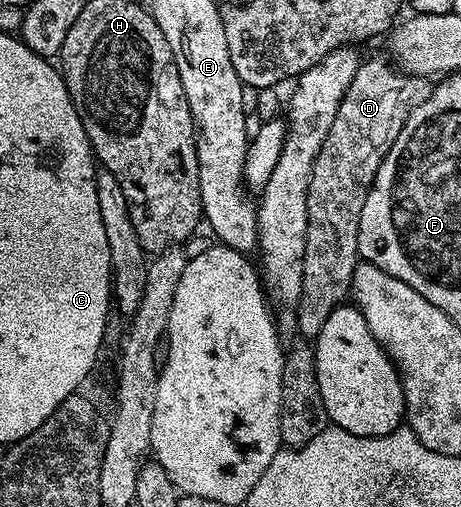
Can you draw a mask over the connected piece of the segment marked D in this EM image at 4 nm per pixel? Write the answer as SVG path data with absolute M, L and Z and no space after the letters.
M382 64L367 65L361 69L361 73L355 73L355 79L351 79L351 83L347 87L347 91L343 95L339 103L339 109L335 111L335 121L331 123L331 131L327 131L327 139L323 139L323 147L317 153L317 158L313 164L311 171L311 179L309 180L309 190L307 191L307 215L309 222L307 223L307 239L305 240L305 254L303 255L303 279L301 280L301 299L299 302L299 310L301 314L298 315L297 321L301 324L303 332L309 336L309 339L316 337L320 331L321 324L337 302L342 300L343 293L348 294L351 289L351 282L353 280L353 270L359 264L359 254L357 252L357 217L361 214L361 208L365 202L367 195L367 183L369 178L373 176L373 169L378 169L381 166L381 161L388 154L390 147L392 147L393 140L399 135L399 131L403 127L403 123L409 118L410 111L413 110L414 105L428 99L433 94L435 88L434 82L427 77L410 77L408 75L396 75L388 72L389 69Z

